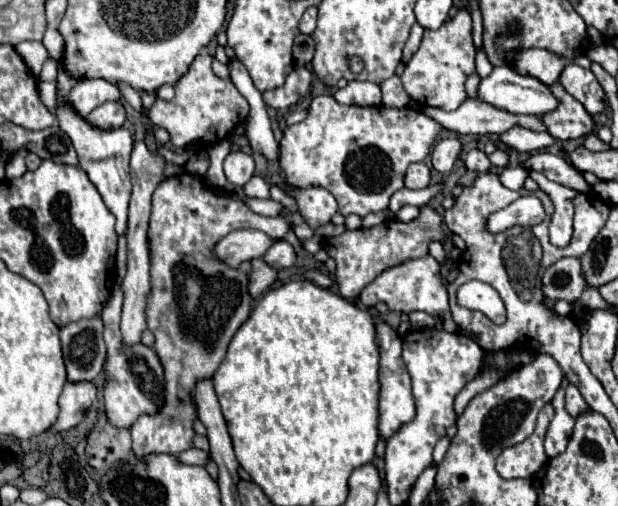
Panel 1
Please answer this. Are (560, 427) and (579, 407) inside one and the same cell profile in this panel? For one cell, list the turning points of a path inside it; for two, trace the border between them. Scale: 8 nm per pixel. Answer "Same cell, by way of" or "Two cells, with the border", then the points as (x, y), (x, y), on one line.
Two cells, with the border (570, 383), (566, 387), (564, 393), (565, 410), (567, 410), (567, 412), (569, 412), (569, 414), (571, 414), (573, 418), (576, 418)

